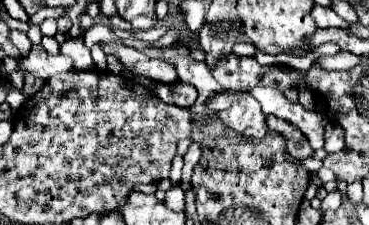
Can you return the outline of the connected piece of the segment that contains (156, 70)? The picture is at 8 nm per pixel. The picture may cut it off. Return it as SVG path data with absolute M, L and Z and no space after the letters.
M119 39L107 41L105 53L117 57L121 61L121 65L133 77L151 77L151 79L163 81L163 83L175 83L177 81L177 71L173 65L157 61L157 59L149 59L149 57L145 57L145 53L123 45Z

